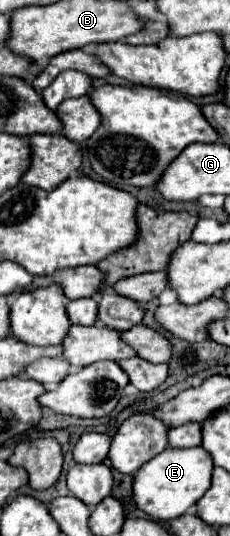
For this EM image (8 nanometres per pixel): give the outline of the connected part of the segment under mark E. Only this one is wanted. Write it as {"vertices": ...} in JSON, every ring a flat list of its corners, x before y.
{"vertices":[[202,446,196,448,166,448,162,454,146,462,134,476,134,500,140,510,144,510,152,520,172,520,182,514,186,514,200,498,202,494,210,488,210,478,212,478,212,468,214,462,210,462,210,454,202,450]]}

